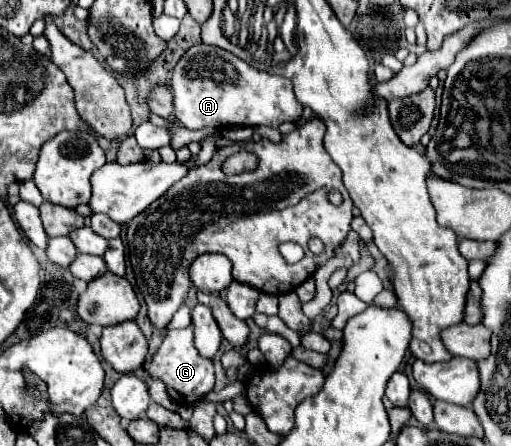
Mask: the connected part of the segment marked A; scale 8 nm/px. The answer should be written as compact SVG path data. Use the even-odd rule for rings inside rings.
M192 45L174 67L172 77L174 93L174 115L186 129L214 127L218 131L228 127L258 127L266 125L278 129L278 125L292 121L298 123L302 117L302 105L298 103L292 81L280 75L270 75L250 67L230 51L212 45ZM216 81L238 81L238 83L216 83Z

